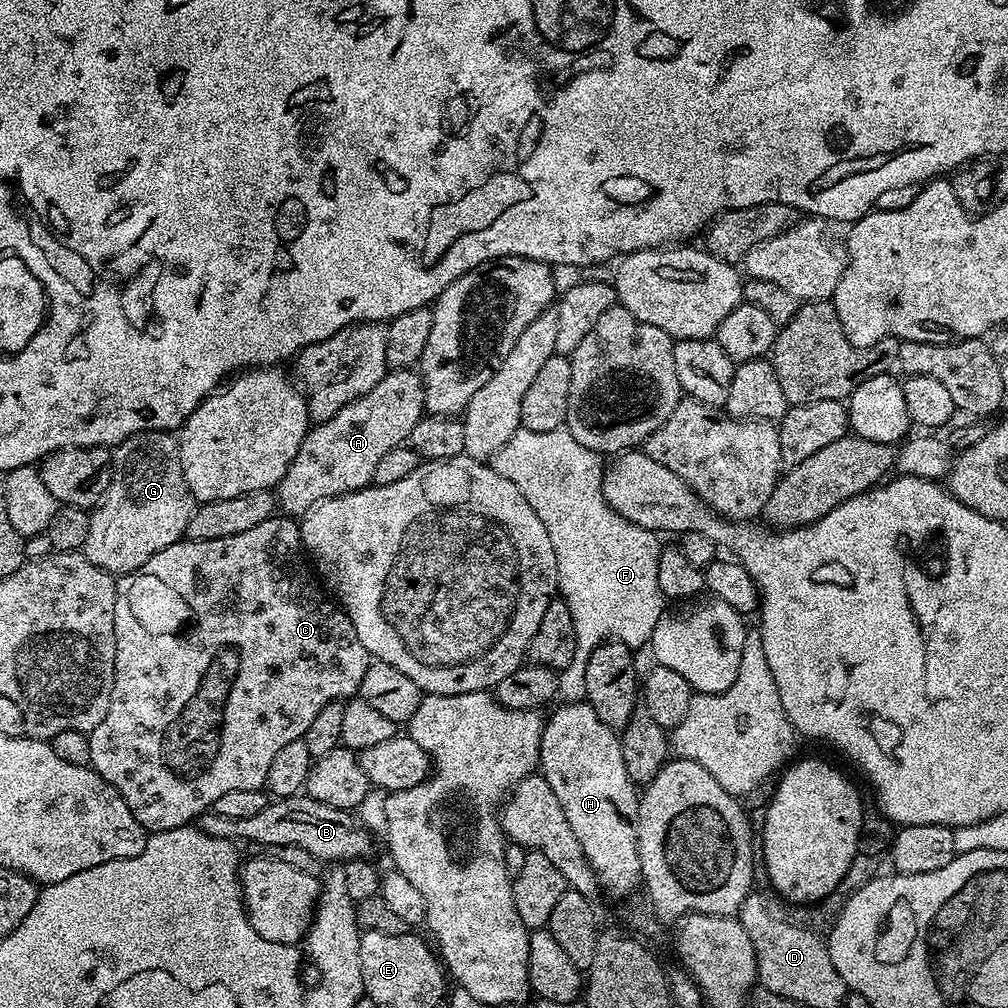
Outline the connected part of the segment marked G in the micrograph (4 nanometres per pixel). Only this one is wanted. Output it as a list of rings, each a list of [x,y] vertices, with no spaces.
[[[140,432],[137,436],[127,436],[123,442],[115,445],[111,449],[108,488],[105,490],[100,503],[91,509],[90,534],[86,534],[86,542],[82,549],[84,557],[90,562],[94,562],[94,566],[98,566],[102,570],[112,573],[113,577],[119,578],[125,576],[127,572],[138,570],[138,566],[150,562],[150,558],[154,558],[154,554],[158,554],[158,550],[166,550],[166,546],[170,546],[174,542],[181,540],[184,536],[186,526],[192,517],[192,512],[196,507],[198,507],[198,501],[190,494],[190,490],[186,486],[186,478],[182,474],[179,439],[172,432]]]

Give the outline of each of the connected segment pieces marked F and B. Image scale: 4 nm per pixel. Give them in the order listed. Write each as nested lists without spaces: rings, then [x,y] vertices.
[[[564,426],[553,431],[530,431],[519,428],[492,460],[495,471],[510,479],[510,482],[522,491],[526,502],[533,507],[534,514],[538,515],[542,526],[546,527],[550,546],[554,546],[558,592],[566,606],[570,606],[570,618],[574,622],[576,635],[572,664],[559,673],[558,696],[564,702],[576,702],[584,696],[586,662],[598,645],[619,642],[633,650],[639,650],[643,644],[645,647],[652,639],[654,626],[658,626],[658,618],[666,610],[666,598],[658,586],[661,537],[622,518],[608,505],[602,494],[606,464],[600,460],[603,460],[601,453],[589,448],[584,449],[582,442],[575,440]]]
[[[301,794],[273,799],[266,806],[266,810],[254,814],[254,818],[231,820],[222,818],[217,812],[209,810],[199,817],[198,826],[206,834],[223,840],[235,838],[237,841],[253,840],[261,846],[273,844],[282,847],[301,847],[323,862],[329,862],[329,860],[343,862],[362,860],[373,855],[371,834],[352,816],[355,815],[351,811],[326,806],[322,802],[312,800],[306,794]]]

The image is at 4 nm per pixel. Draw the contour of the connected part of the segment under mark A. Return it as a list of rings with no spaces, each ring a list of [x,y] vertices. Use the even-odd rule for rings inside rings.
[[[392,370],[388,375],[366,394],[362,394],[354,402],[350,402],[334,418],[321,424],[309,427],[302,446],[298,446],[298,454],[294,454],[294,462],[290,462],[290,470],[276,485],[276,503],[283,515],[302,518],[315,504],[329,500],[335,496],[344,496],[347,492],[356,492],[359,488],[367,488],[372,484],[372,475],[378,462],[389,450],[401,447],[407,441],[414,426],[424,411],[424,386],[416,370]]]

